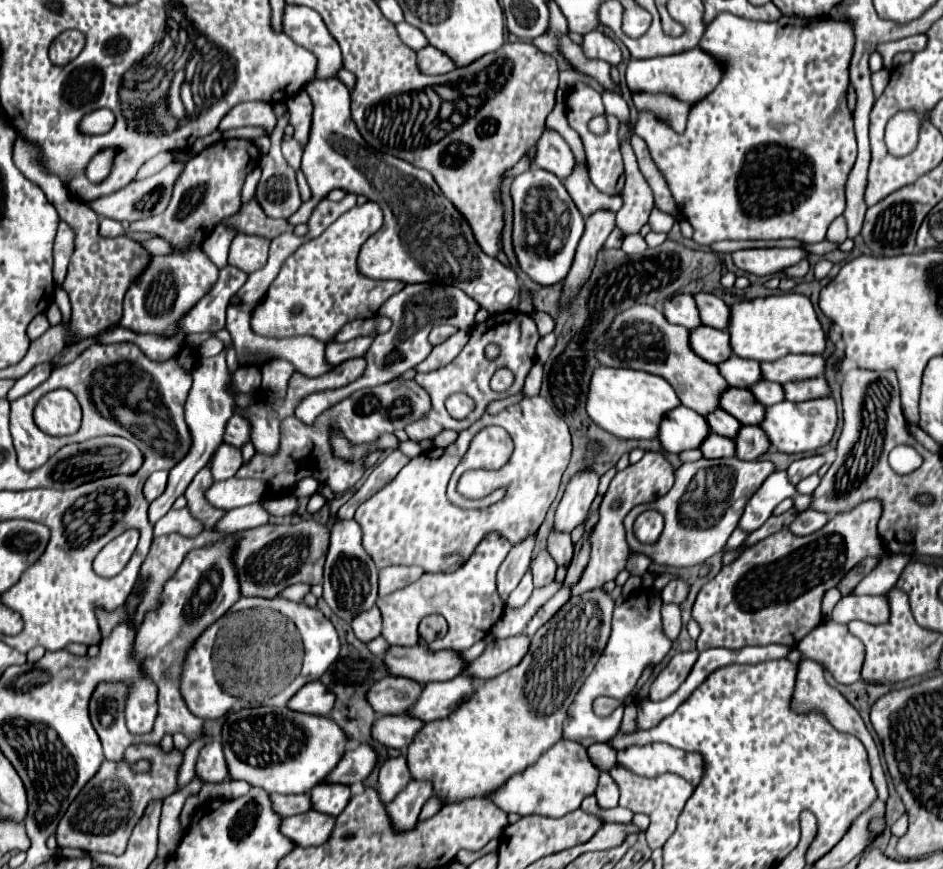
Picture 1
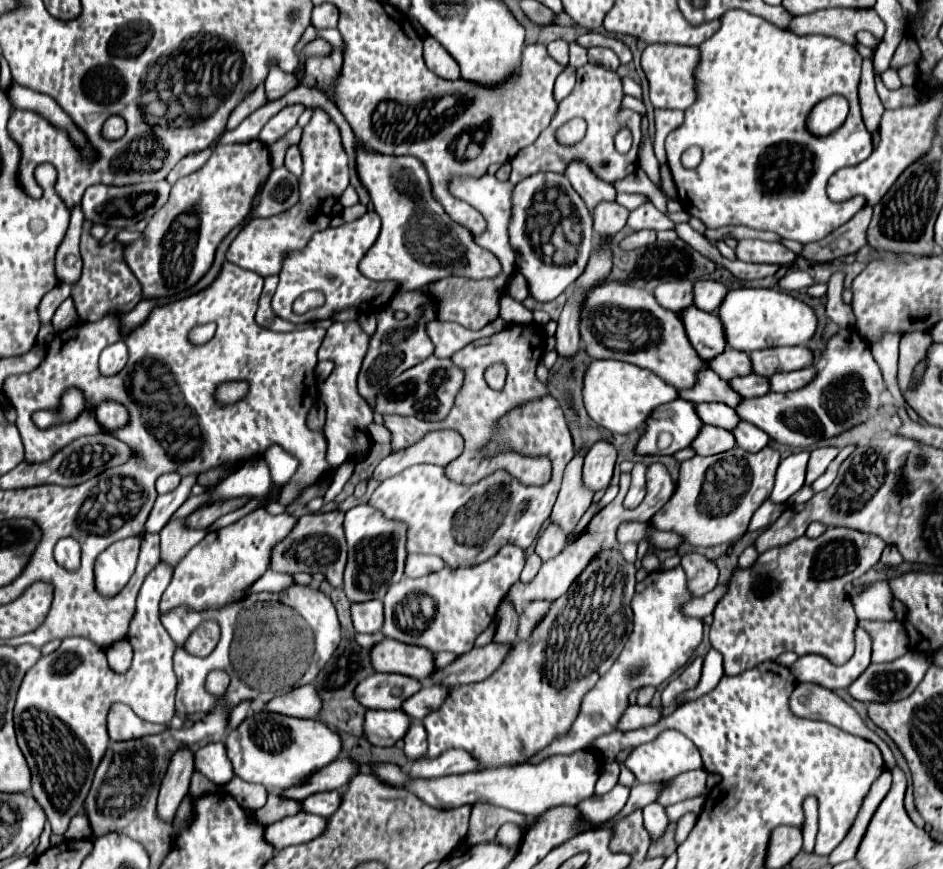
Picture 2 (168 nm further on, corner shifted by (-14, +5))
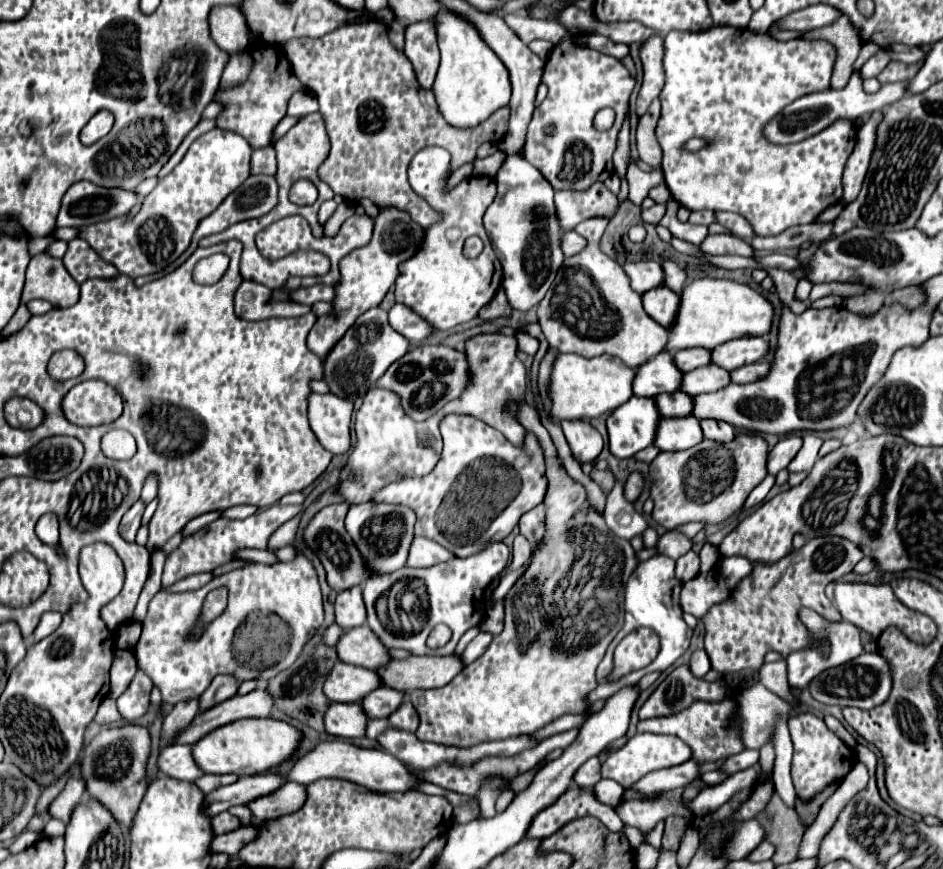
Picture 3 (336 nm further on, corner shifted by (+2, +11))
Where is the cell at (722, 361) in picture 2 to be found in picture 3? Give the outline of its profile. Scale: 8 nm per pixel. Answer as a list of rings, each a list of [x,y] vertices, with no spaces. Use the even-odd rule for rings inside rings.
[[[692,347],[692,349],[682,349],[674,355],[674,361],[678,365],[678,369],[682,371],[692,371],[692,369],[698,369],[702,365],[708,365],[712,363],[712,351],[710,349],[704,349],[704,347]]]

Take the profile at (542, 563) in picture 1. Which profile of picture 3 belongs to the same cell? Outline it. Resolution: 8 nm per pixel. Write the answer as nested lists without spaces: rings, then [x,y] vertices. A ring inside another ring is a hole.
[[[540,503],[532,511],[524,513],[520,519],[520,535],[524,535],[532,545],[536,545],[546,533],[546,507]]]

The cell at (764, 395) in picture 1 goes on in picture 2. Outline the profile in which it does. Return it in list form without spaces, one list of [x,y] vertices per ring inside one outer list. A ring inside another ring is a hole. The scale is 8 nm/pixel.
[[[742,375],[736,379],[730,379],[732,391],[736,391],[740,397],[760,397],[768,393],[768,379],[762,375]]]

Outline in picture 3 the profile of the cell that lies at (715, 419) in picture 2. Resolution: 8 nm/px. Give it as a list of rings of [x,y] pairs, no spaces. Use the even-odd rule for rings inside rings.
[[[664,393],[654,399],[662,417],[688,417],[694,411],[694,397],[688,393]]]

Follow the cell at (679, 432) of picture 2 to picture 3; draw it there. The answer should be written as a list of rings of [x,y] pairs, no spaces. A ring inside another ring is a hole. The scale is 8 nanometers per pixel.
[[[632,397],[620,405],[620,409],[616,409],[606,421],[610,453],[618,459],[628,459],[654,445],[660,419],[662,417],[654,399]]]

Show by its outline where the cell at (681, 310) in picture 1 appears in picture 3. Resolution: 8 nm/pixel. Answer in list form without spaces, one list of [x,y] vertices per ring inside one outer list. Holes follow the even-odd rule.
[[[654,261],[626,263],[624,265],[624,271],[630,277],[632,289],[638,295],[644,295],[646,291],[664,285],[664,271],[662,271],[662,265],[660,263],[654,263]]]

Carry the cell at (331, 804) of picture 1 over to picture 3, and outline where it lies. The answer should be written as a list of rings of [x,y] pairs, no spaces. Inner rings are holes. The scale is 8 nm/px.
[[[288,783],[276,789],[276,793],[270,793],[268,797],[258,797],[256,801],[250,801],[248,807],[252,811],[254,819],[276,819],[288,813],[294,813],[304,805],[308,799],[306,787],[300,783]]]

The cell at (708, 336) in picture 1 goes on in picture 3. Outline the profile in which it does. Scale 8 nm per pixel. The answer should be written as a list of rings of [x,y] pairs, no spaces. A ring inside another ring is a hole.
[[[668,287],[652,289],[652,293],[644,293],[642,303],[654,321],[658,321],[664,329],[672,329],[680,307],[680,297],[676,293],[672,293]]]

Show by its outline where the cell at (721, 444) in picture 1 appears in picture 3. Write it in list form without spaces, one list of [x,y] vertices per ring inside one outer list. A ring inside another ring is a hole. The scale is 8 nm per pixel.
[[[696,417],[662,419],[660,433],[656,433],[656,447],[660,451],[682,451],[698,445],[702,439],[704,433]]]

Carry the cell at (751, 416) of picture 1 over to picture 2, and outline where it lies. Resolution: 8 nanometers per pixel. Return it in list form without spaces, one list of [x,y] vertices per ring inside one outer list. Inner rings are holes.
[[[712,369],[700,371],[700,381],[696,381],[696,387],[690,387],[688,391],[678,389],[678,397],[690,401],[690,403],[700,403],[700,401],[718,401],[728,407],[736,407],[740,403],[740,395],[736,395],[728,381],[720,379]]]

